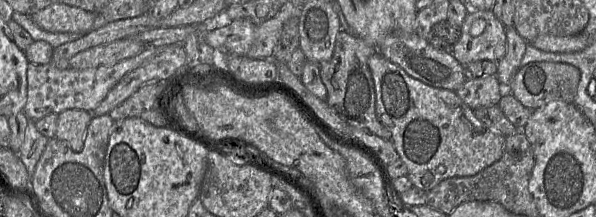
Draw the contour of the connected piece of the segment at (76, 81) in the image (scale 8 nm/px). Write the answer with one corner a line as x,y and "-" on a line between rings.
146,46
138,55
117,64
83,70
59,69
54,63
38,65
29,62
27,68
27,100
24,113
29,119
37,121
48,114
60,114
68,109
92,112
123,76
142,66
145,62
154,59
165,50
166,46

